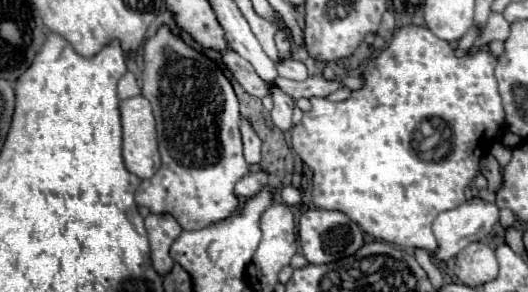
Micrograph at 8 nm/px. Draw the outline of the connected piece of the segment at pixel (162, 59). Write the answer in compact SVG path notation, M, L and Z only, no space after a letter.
M161 25L157 33L147 39L143 49L143 97L149 99L155 113L161 167L151 179L139 185L135 201L151 213L169 213L177 217L185 231L201 229L233 215L239 207L233 187L247 173L247 163L239 133L239 101L221 65L189 47L179 35L173 35L167 25Z

